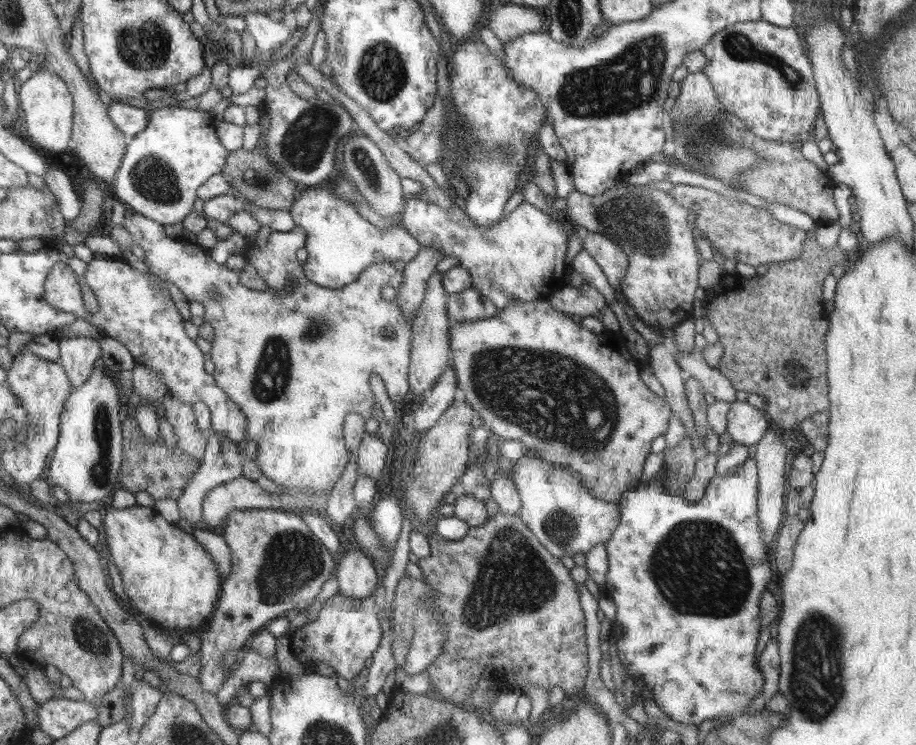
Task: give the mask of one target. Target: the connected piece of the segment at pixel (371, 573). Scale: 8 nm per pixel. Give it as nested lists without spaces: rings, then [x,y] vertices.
[[[362,550],[343,552],[336,568],[339,592],[352,598],[365,599],[378,586],[378,572],[372,560]]]

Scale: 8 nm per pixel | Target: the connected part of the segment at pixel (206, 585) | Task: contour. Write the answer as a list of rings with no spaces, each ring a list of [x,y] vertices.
[[[135,505],[129,508],[110,508],[103,514],[104,538],[112,561],[122,577],[128,596],[125,606],[147,626],[164,634],[202,632],[215,617],[220,594],[220,574],[215,560],[194,536],[182,532],[167,522],[153,508]]]

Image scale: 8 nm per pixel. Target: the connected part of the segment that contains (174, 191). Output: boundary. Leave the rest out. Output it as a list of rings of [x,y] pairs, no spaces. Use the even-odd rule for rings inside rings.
[[[166,106],[150,111],[145,129],[127,147],[118,169],[115,195],[130,212],[155,219],[156,222],[176,224],[190,216],[196,202],[196,190],[223,172],[230,152],[216,138],[214,120],[210,113],[180,106]]]

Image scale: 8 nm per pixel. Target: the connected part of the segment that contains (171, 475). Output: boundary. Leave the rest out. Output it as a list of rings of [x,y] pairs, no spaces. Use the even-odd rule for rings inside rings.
[[[127,406],[124,420],[124,471],[120,475],[121,486],[132,494],[148,492],[154,500],[172,498],[177,501],[182,496],[184,488],[188,486],[191,476],[199,469],[201,460],[194,460],[180,450],[164,450],[164,444],[161,443],[157,446],[146,443],[134,413],[134,409]]]

